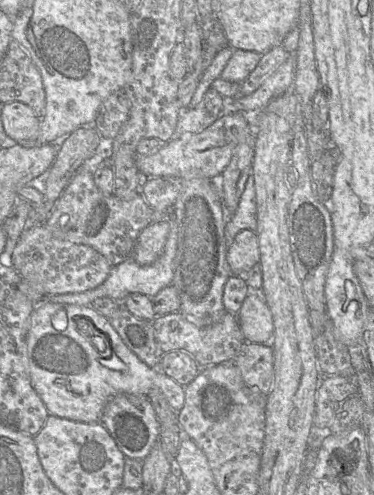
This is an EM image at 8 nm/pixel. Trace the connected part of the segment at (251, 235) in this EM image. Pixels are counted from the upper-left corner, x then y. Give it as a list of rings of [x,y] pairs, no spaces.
[[[247,229],[238,233],[227,249],[226,260],[232,274],[238,276],[243,276],[254,265],[260,263],[257,233]]]

